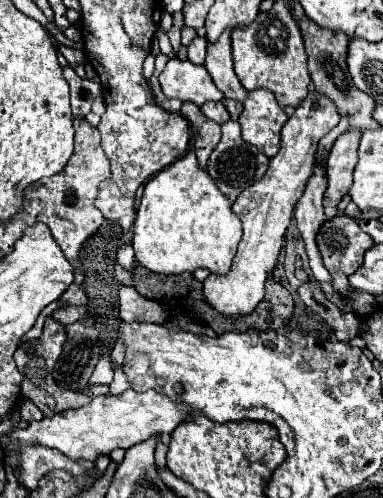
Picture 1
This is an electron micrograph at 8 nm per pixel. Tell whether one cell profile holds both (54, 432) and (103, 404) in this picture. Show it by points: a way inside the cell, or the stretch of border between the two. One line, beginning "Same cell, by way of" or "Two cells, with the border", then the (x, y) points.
Same cell, by way of (78, 420)

